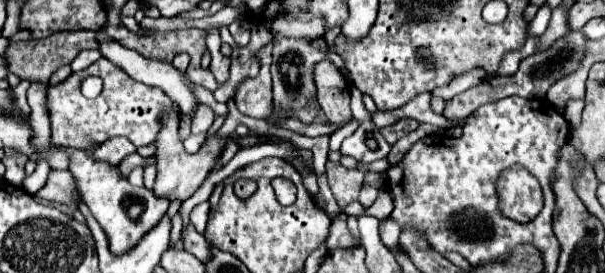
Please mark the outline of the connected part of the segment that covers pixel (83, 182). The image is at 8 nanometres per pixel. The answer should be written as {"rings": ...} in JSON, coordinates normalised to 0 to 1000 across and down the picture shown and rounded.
{"rings":[[[98,538],[98,546],[111,560],[114,626],[127,670],[127,692],[137,736],[144,744],[144,758],[150,766],[150,780],[157,788],[157,802],[174,839],[183,919],[190,934],[200,934],[210,912],[217,912],[253,824],[263,817],[263,802],[269,795],[269,773],[276,773],[279,729],[260,722],[253,700],[240,685],[217,685],[217,670],[200,641],[197,612],[177,590],[160,590],[134,546],[111,546],[111,538]]]}

